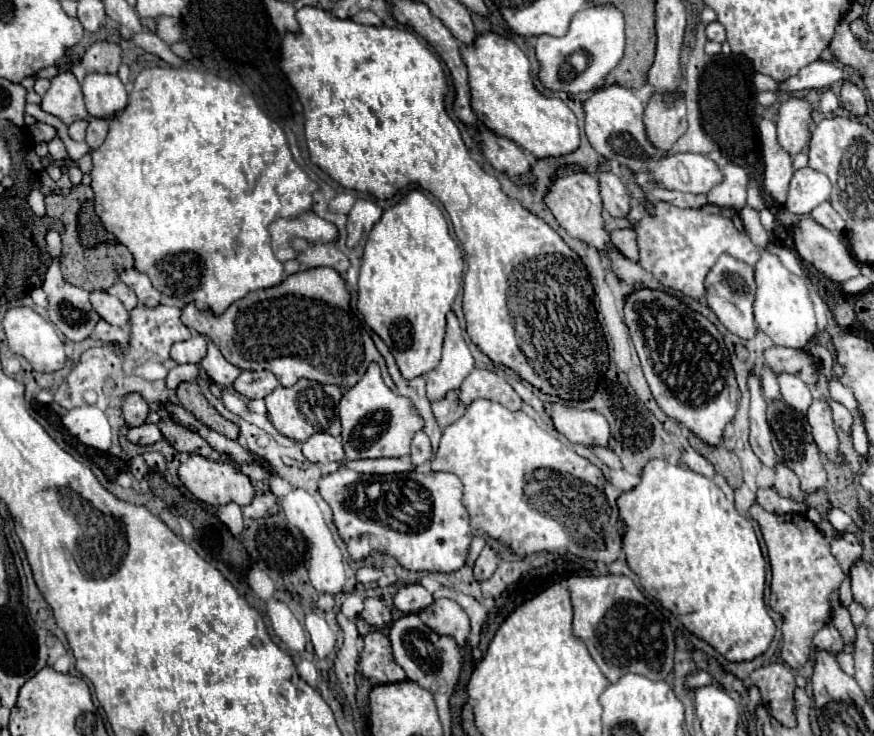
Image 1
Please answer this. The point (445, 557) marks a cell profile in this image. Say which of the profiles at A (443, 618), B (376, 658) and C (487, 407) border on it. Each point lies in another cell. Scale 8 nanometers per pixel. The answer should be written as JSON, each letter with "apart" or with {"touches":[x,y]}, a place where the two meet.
{"A":"apart","B":"apart","C":{"touches":[461,496]}}

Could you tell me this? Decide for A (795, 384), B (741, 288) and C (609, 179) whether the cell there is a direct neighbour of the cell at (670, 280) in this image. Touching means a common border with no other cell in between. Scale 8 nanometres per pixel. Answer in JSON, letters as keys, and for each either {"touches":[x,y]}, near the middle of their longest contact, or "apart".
{"A":"apart","B":{"touches":[717,260]},"C":{"touches":[630,208]}}

